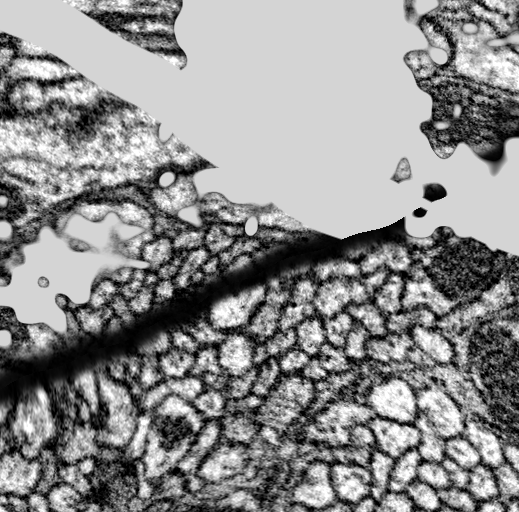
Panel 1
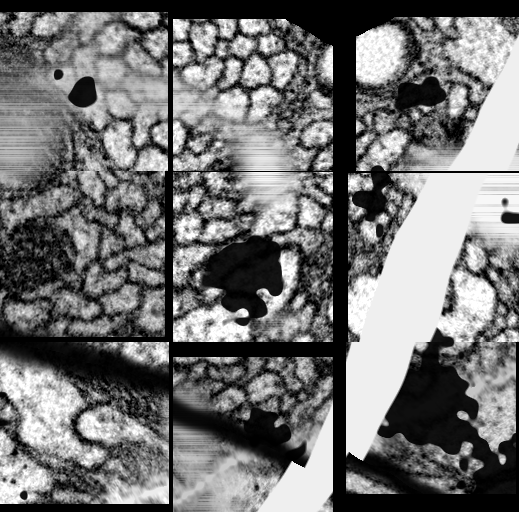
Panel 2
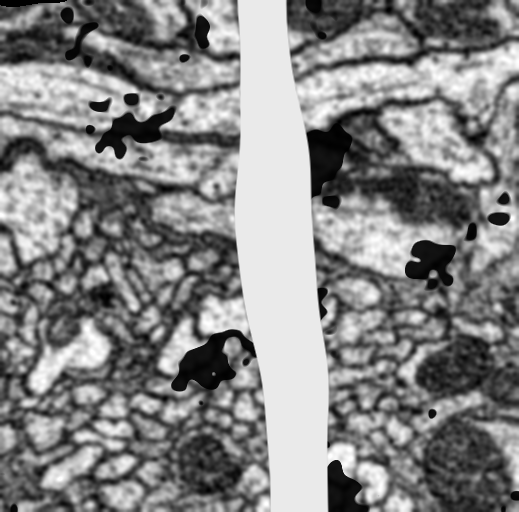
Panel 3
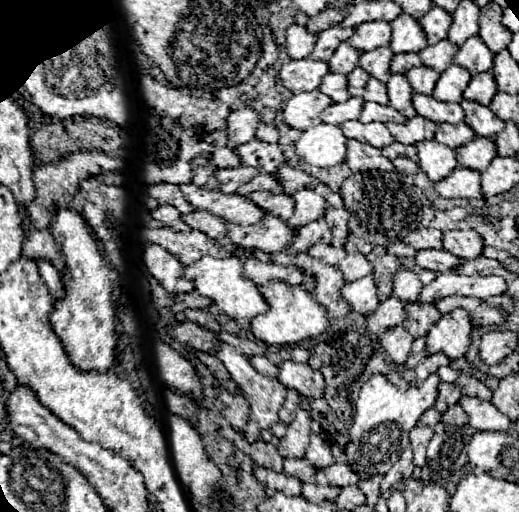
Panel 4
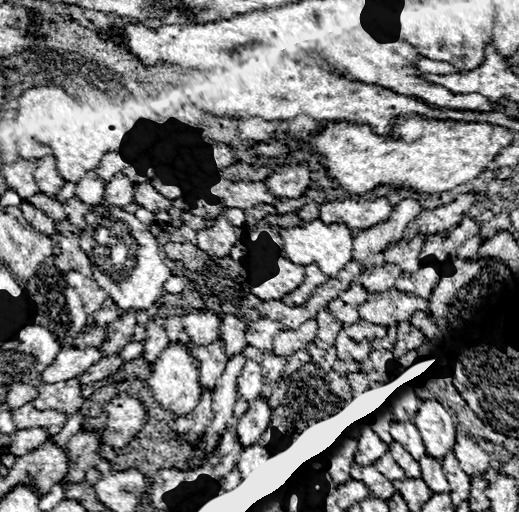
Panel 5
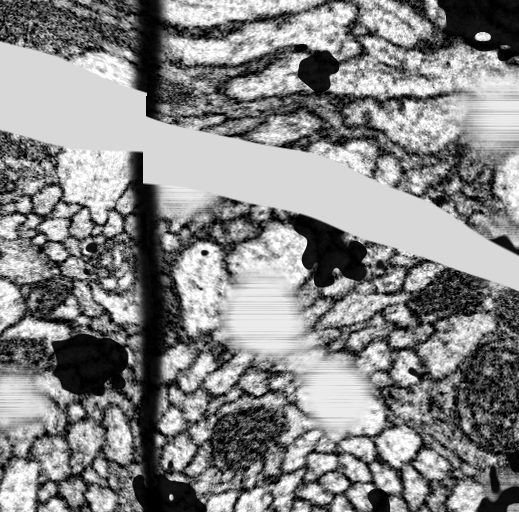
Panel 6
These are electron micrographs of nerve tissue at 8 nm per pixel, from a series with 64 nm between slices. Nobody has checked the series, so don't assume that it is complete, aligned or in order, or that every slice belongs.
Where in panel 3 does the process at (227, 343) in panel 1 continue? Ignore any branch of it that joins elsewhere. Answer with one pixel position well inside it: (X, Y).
(176, 410)

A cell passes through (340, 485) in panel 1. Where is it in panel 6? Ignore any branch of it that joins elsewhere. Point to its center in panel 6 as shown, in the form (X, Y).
(250, 506)

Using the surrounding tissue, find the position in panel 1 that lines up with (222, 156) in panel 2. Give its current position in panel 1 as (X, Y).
(325, 420)

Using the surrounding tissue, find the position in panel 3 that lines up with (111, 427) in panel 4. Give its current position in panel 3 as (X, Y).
(304, 94)

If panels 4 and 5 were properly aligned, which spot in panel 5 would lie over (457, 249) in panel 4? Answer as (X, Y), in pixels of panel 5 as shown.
(249, 459)

